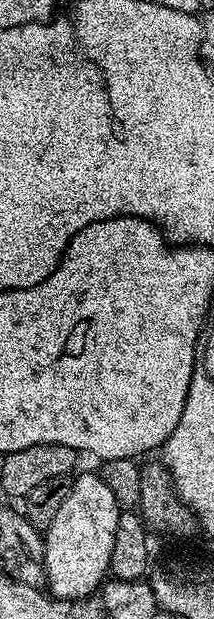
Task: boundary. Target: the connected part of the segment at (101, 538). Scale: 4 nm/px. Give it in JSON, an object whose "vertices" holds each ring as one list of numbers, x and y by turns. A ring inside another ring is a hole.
{"vertices":[[101,474,73,476,68,497,60,504,52,525,44,528,44,583,55,600,91,598,110,575,112,545,116,542,116,525,120,508,112,489,104,485]]}

